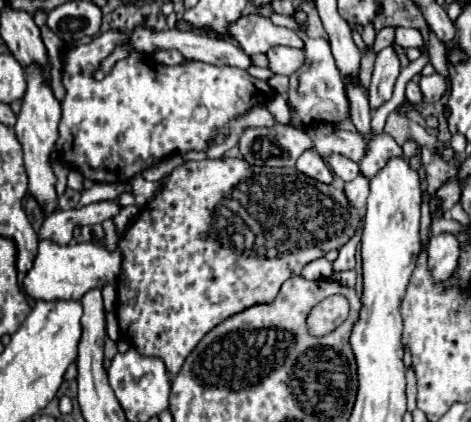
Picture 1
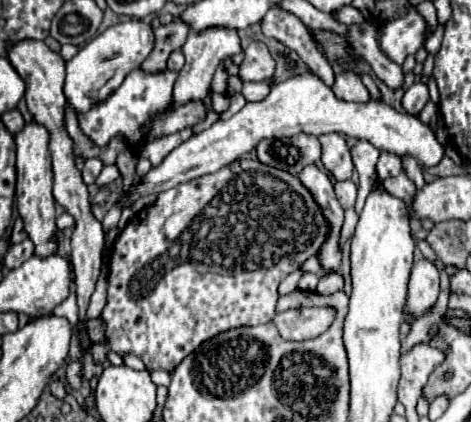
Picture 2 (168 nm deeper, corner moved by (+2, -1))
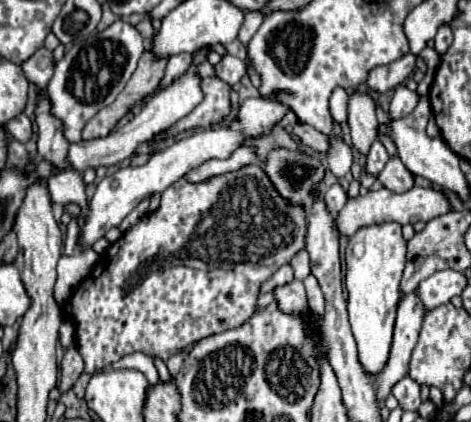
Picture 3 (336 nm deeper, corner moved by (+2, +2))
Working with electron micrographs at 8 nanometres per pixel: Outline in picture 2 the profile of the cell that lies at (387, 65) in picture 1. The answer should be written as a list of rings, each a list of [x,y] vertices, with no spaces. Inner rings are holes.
[[[414,9],[396,21],[384,23],[380,29],[382,53],[390,61],[402,65],[408,55],[414,55],[424,45],[424,29],[426,21]]]

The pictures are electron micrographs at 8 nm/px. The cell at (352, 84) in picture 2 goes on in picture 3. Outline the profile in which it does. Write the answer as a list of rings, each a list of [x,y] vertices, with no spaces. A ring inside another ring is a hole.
[[[352,94],[348,104],[348,126],[352,136],[352,146],[366,156],[372,142],[378,138],[378,120],[376,108],[370,96],[366,94]]]

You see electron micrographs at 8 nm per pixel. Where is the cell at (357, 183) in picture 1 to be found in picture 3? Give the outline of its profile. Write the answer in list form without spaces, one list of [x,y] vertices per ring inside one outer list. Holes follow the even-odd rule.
[[[334,184],[334,186],[330,186],[330,188],[324,192],[326,210],[328,210],[330,214],[338,214],[338,212],[344,208],[346,200],[348,200],[348,196],[346,196],[346,192],[342,190],[340,184]]]

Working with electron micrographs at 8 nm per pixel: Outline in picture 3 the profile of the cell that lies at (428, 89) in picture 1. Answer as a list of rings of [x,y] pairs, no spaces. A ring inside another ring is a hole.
[[[400,84],[396,90],[394,90],[394,98],[392,98],[392,104],[390,104],[390,110],[388,110],[388,116],[392,120],[398,120],[402,116],[408,116],[418,104],[418,94],[408,90],[404,84]]]

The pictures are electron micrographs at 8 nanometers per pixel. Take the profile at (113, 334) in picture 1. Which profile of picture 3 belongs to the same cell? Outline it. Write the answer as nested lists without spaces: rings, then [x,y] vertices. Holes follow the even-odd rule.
[[[134,352],[130,356],[124,356],[122,360],[118,360],[114,364],[114,368],[136,368],[136,370],[140,370],[146,376],[146,380],[150,384],[156,384],[159,380],[159,375],[156,372],[156,366],[154,366],[152,358],[146,356],[146,354],[142,354],[142,352]]]

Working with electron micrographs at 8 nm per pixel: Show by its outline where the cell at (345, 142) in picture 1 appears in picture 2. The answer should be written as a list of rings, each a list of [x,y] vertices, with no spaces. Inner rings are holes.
[[[360,139],[352,147],[352,159],[354,159],[354,167],[356,167],[358,175],[360,175],[360,183],[362,185],[366,183],[366,189],[358,191],[358,199],[356,199],[356,205],[354,205],[356,213],[362,211],[368,193],[378,185],[378,177],[376,177],[376,171],[374,171],[378,155],[380,155],[380,151],[370,141],[364,141],[364,139]]]

